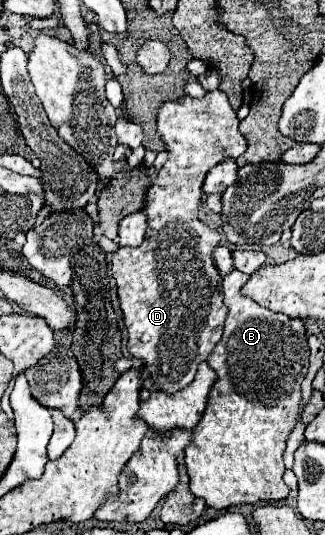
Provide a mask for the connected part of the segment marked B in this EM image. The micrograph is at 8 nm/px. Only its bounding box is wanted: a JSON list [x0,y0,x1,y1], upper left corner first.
[185,270,309,510]

